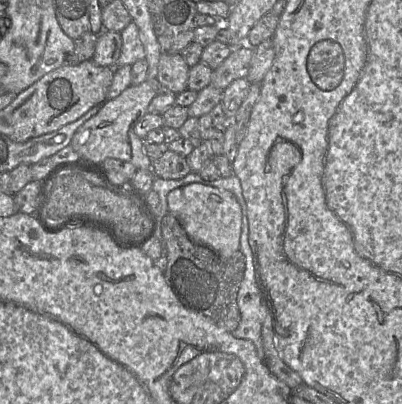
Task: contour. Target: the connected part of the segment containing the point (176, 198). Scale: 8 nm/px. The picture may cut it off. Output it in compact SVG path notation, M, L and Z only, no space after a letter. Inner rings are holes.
M190 183L171 190L167 195L167 204L169 213L178 219L195 243L209 247L222 257L231 257L240 249L242 211L231 191Z

